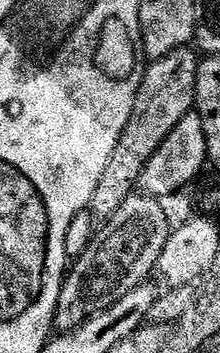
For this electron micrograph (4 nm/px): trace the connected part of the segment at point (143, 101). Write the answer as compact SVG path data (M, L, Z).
M187 46L172 50L172 54L164 54L164 58L153 61L143 71L142 85L134 103L132 118L100 178L100 186L96 186L92 202L88 205L88 211L99 225L107 224L116 210L120 210L120 206L124 206L124 202L135 195L140 174L152 154L156 154L168 134L172 134L172 130L187 119L186 115L190 110L192 112L195 107L194 91L199 61L199 53Z

